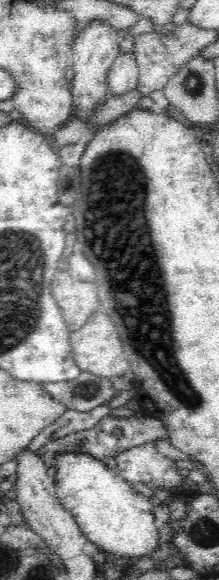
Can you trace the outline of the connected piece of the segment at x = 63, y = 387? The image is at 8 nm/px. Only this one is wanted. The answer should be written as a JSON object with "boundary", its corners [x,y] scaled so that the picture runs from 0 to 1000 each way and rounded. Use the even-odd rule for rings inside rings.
{"boundary":[[[397,641],[333,655],[215,659],[196,671],[247,688],[279,691],[311,705],[406,710],[443,700],[489,698],[534,674],[498,652]]]}

